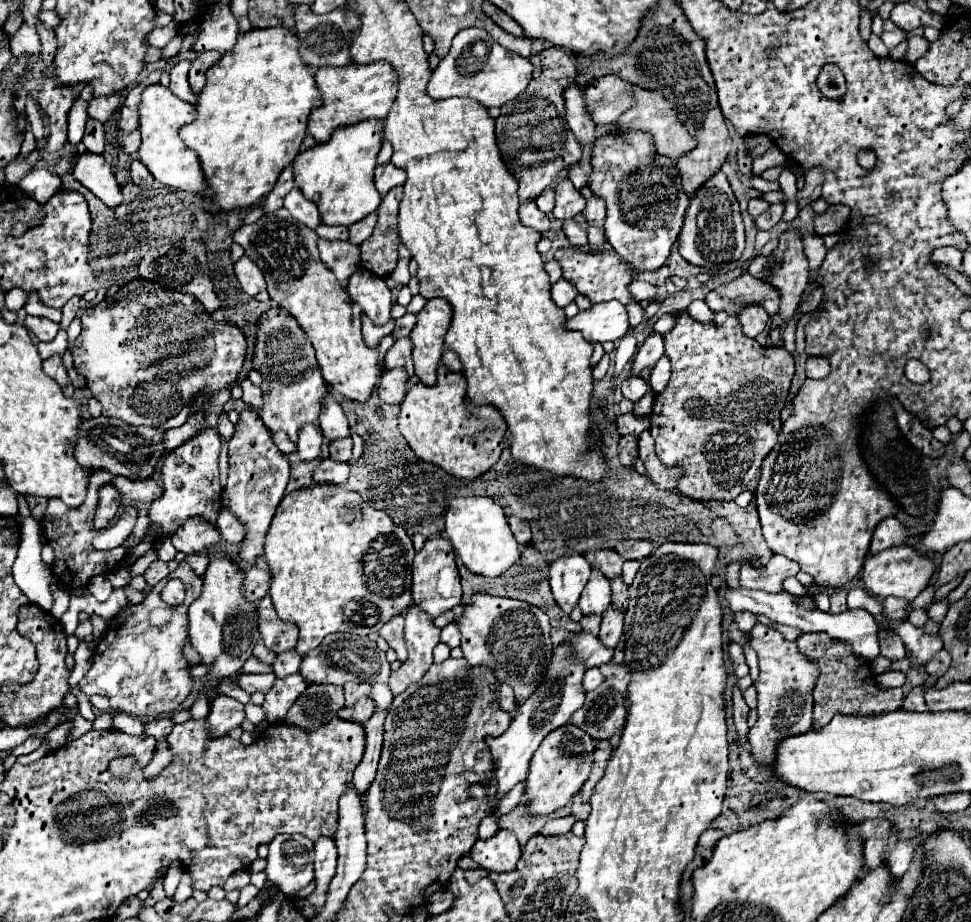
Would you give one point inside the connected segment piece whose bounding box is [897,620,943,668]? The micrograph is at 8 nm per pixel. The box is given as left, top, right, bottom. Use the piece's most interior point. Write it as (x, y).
(923, 647)

